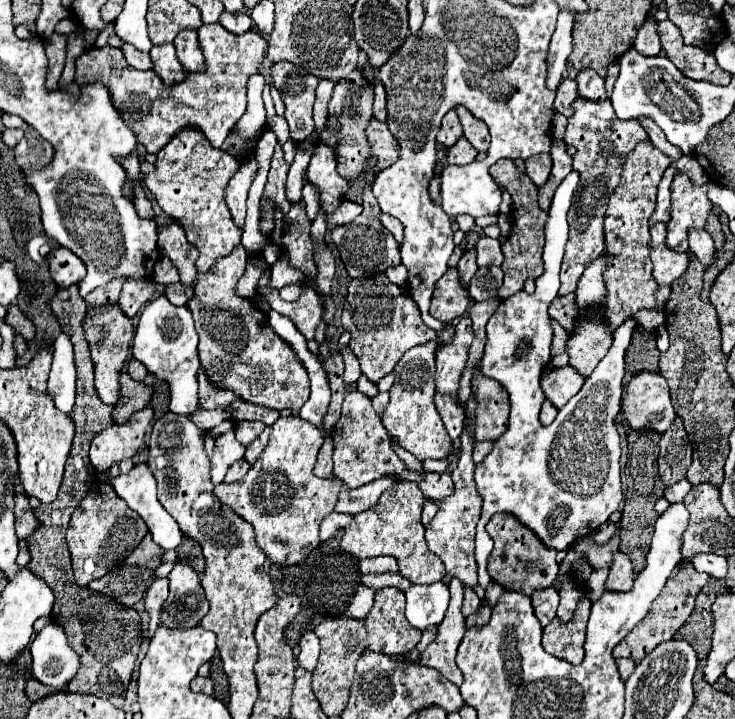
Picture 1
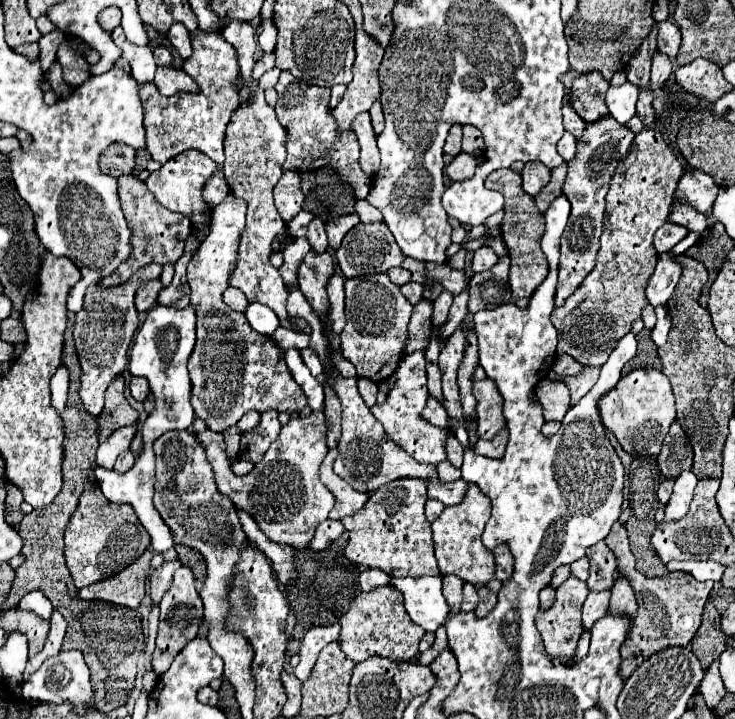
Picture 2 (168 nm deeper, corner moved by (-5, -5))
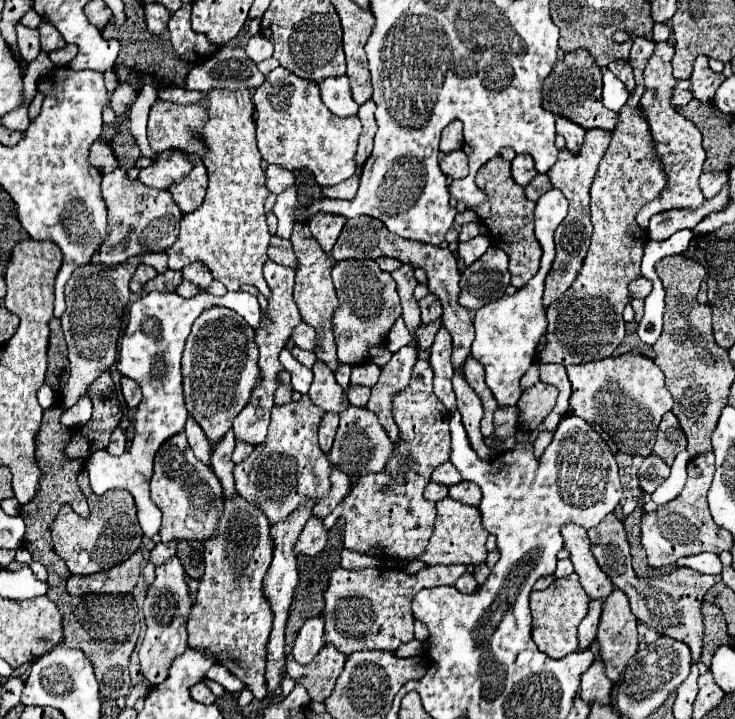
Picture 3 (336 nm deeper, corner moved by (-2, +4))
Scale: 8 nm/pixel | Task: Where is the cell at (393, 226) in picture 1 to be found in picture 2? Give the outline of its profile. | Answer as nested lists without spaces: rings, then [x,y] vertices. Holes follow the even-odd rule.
[[[364,199],[356,201],[356,207],[354,209],[356,209],[356,213],[360,215],[360,219],[364,223],[382,223],[382,213],[376,207],[372,207],[370,203],[366,203]]]

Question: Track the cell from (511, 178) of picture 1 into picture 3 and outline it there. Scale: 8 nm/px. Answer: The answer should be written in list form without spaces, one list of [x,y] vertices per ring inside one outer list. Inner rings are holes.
[[[501,156],[491,158],[483,168],[477,172],[477,186],[487,194],[483,206],[475,206],[479,220],[489,230],[489,240],[493,246],[501,248],[509,256],[509,272],[511,284],[515,288],[523,288],[539,270],[541,260],[541,246],[533,234],[533,208],[535,204],[529,202],[523,194],[523,188],[515,184],[511,178],[511,166]]]

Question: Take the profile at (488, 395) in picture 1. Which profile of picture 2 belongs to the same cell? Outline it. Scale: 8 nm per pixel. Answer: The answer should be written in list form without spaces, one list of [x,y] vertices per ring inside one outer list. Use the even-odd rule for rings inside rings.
[[[482,379],[474,383],[474,397],[478,401],[478,437],[492,439],[502,427],[506,427],[502,413],[502,395],[492,379]]]

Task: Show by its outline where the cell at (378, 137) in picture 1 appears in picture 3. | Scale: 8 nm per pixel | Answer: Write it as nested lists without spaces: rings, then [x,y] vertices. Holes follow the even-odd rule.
[[[339,76],[339,78],[325,78],[323,82],[319,82],[319,92],[321,92],[321,100],[323,104],[341,118],[353,116],[357,114],[357,104],[351,98],[351,88],[349,88],[349,78],[347,76]]]

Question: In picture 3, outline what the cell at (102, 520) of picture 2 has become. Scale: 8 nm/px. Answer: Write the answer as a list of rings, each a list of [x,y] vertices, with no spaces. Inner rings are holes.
[[[85,468],[79,472],[77,482],[79,482],[79,488],[83,490],[83,494],[87,496],[91,516],[81,518],[73,512],[71,506],[65,504],[51,524],[51,536],[53,536],[55,554],[65,560],[69,572],[79,574],[79,576],[89,576],[89,574],[107,570],[107,568],[127,560],[141,546],[143,532],[137,522],[133,496],[127,490],[109,490],[101,496],[93,494]]]

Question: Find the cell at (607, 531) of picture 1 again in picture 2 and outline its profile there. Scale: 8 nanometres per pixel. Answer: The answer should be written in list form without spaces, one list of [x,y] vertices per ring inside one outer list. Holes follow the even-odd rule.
[[[616,521],[612,525],[612,531],[608,533],[608,537],[604,541],[614,551],[616,559],[618,559],[618,571],[630,579],[630,583],[636,591],[638,603],[640,603],[638,615],[634,619],[634,627],[632,627],[626,643],[620,649],[622,659],[650,657],[672,645],[688,645],[700,627],[702,609],[712,591],[712,583],[710,581],[700,583],[692,575],[686,575],[682,571],[668,573],[664,577],[646,577],[640,571],[636,571],[634,555],[628,547],[628,535],[620,521]]]

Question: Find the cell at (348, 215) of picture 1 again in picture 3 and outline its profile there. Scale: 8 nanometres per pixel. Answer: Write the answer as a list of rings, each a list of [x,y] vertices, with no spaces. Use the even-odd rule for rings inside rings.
[[[315,214],[307,226],[311,228],[311,234],[315,240],[319,240],[319,246],[323,252],[331,252],[335,246],[335,240],[345,224],[345,218],[333,216],[333,214]]]

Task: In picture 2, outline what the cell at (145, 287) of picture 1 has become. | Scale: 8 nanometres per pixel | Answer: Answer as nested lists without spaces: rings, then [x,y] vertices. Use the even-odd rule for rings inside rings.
[[[152,279],[152,281],[146,281],[146,283],[140,285],[140,289],[136,291],[136,309],[138,309],[138,313],[150,311],[158,303],[160,289],[162,289],[160,279]]]

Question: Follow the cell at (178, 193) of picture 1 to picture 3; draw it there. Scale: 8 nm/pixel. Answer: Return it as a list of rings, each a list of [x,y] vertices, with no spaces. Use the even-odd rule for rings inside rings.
[[[167,150],[159,154],[159,158],[155,158],[151,166],[139,172],[139,182],[151,188],[167,190],[173,182],[183,180],[187,172],[193,168],[183,154],[185,152],[179,152],[179,150]]]

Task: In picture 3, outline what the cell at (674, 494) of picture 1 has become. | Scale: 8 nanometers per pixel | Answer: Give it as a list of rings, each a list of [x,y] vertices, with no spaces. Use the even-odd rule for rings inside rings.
[[[649,454],[649,456],[645,458],[645,462],[641,464],[637,476],[639,476],[639,486],[641,486],[641,490],[647,492],[647,494],[653,494],[655,488],[657,488],[661,482],[667,480],[667,476],[669,476],[669,466],[667,466],[659,456]]]

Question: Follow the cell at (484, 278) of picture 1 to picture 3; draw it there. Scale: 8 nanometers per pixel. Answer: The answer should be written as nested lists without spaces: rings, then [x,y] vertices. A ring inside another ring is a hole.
[[[491,246],[477,262],[463,270],[459,282],[459,304],[469,310],[479,310],[481,306],[505,296],[509,278],[507,254],[501,248]]]

